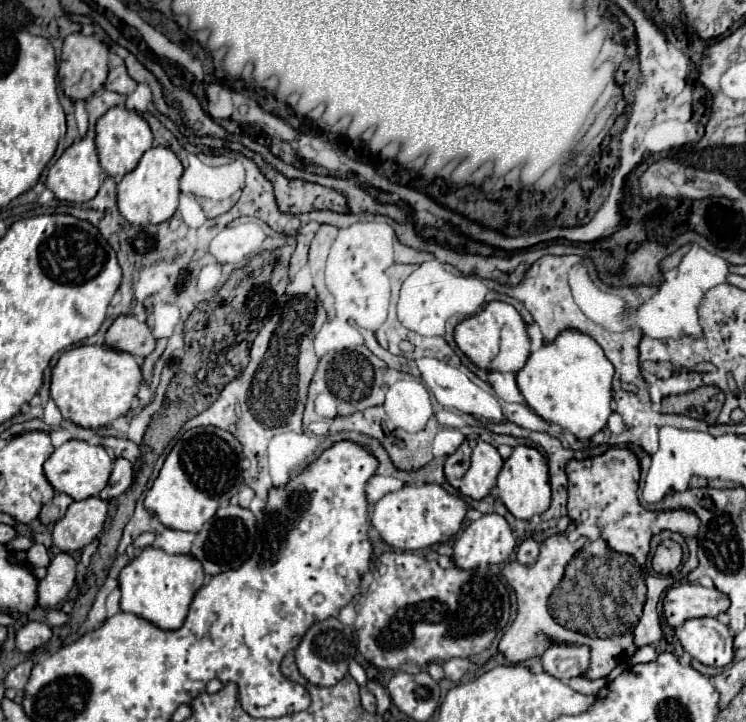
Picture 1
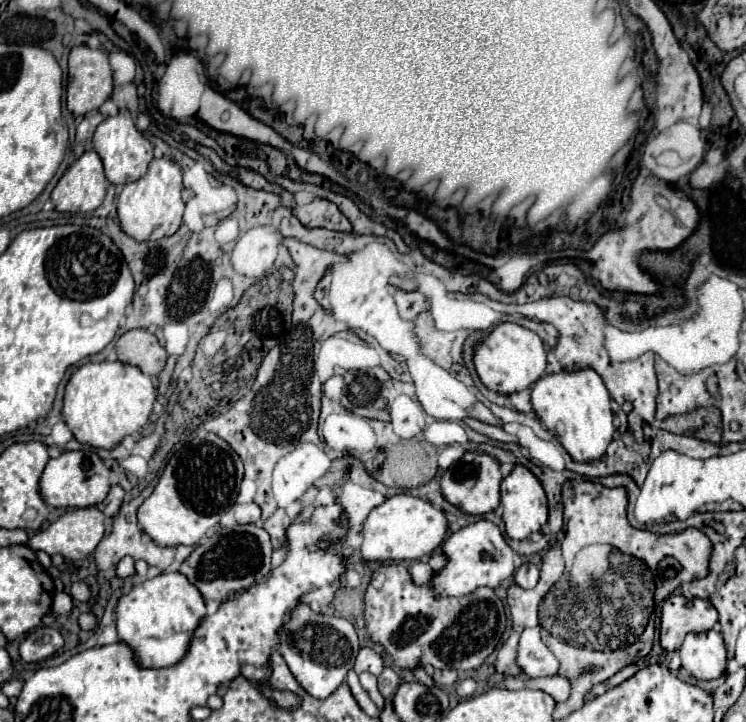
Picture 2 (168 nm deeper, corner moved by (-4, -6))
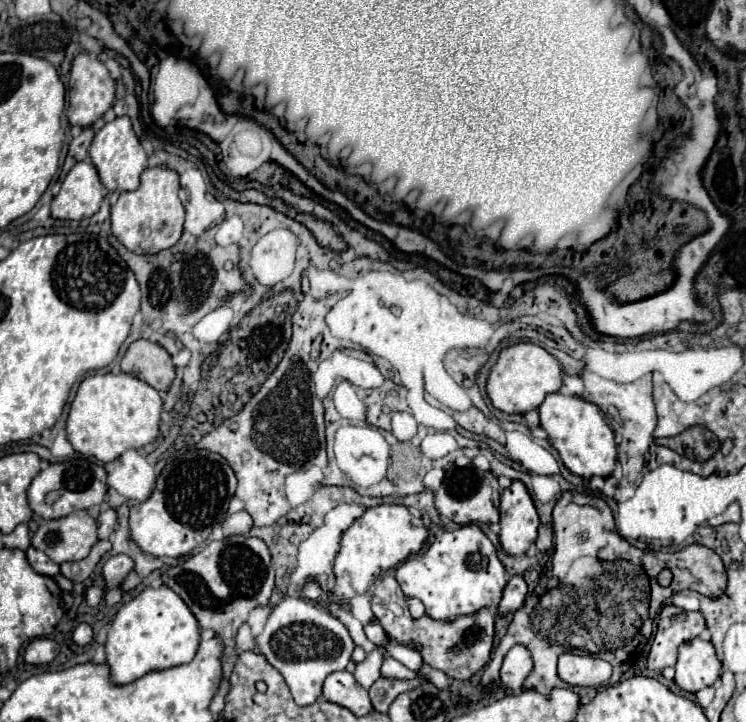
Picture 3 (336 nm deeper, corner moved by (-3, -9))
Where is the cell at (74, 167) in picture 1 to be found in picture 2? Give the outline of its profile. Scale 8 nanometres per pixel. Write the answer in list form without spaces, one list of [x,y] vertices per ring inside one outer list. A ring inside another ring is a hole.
[[[90,149],[60,177],[50,199],[54,201],[56,211],[86,213],[100,207],[106,187],[108,181],[102,169],[102,159],[94,149]]]

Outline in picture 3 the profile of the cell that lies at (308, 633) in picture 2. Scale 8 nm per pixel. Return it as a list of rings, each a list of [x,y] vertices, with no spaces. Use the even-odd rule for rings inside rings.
[[[287,596],[269,614],[263,632],[257,636],[257,648],[285,678],[293,700],[299,706],[307,706],[321,696],[323,680],[331,672],[345,670],[355,646],[347,628],[343,628],[343,624],[339,624],[339,620],[335,620],[329,612],[303,602],[301,598]]]

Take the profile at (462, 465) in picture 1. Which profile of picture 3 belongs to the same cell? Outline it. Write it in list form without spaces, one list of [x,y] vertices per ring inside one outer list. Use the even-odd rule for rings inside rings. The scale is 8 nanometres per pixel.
[[[475,466],[455,468],[445,474],[445,480],[435,494],[435,508],[439,516],[455,524],[495,524],[499,522],[499,484],[491,472],[483,472]]]

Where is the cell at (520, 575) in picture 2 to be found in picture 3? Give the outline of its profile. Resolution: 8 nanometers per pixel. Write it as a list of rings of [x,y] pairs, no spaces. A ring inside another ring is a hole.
[[[511,576],[507,580],[507,586],[503,588],[503,596],[501,596],[501,602],[497,606],[497,614],[507,616],[507,614],[515,612],[517,608],[523,606],[525,596],[527,596],[525,580],[521,576]]]

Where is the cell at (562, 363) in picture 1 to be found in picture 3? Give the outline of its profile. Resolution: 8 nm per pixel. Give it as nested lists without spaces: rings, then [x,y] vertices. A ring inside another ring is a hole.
[[[557,392],[545,398],[545,402],[539,406],[539,416],[541,428],[549,434],[549,442],[559,452],[561,462],[571,474],[577,474],[581,478],[609,478],[613,474],[617,460],[613,430],[607,426],[603,414],[599,412],[599,408],[595,408],[595,404]]]

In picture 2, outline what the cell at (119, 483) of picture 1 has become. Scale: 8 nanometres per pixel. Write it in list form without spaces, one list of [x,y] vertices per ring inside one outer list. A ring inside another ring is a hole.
[[[114,485],[112,489],[110,489],[110,493],[108,493],[108,497],[106,497],[106,501],[102,501],[102,503],[98,503],[96,507],[106,515],[106,517],[114,517],[116,513],[118,513],[118,509],[120,509],[120,505],[122,505],[122,501],[124,501],[124,489],[120,487],[120,485]]]

